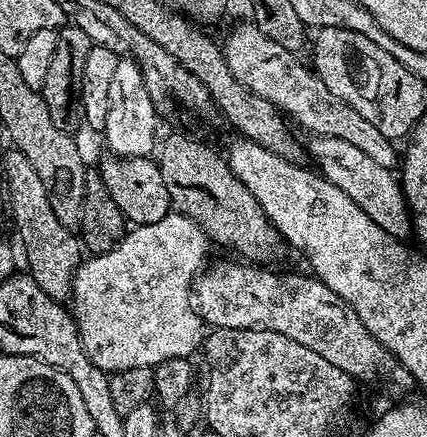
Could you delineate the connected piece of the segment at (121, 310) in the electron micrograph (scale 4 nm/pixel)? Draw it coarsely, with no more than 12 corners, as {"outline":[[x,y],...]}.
{"outline":[[186,214],[83,260],[70,309],[108,372],[190,359],[209,239]]}

